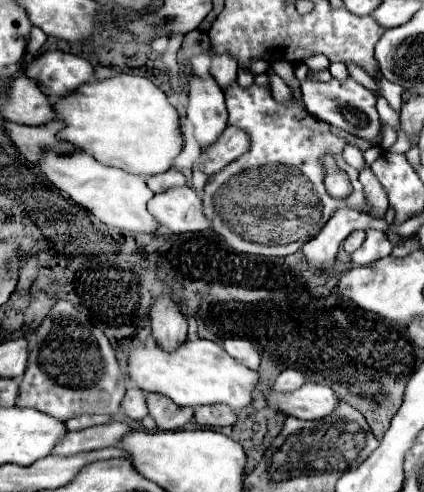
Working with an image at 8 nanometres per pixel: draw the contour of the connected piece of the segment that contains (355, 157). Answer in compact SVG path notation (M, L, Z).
M346 147L346 149L344 149L344 159L346 159L346 163L352 165L354 169L360 169L360 167L366 165L364 153L362 153L358 147Z

